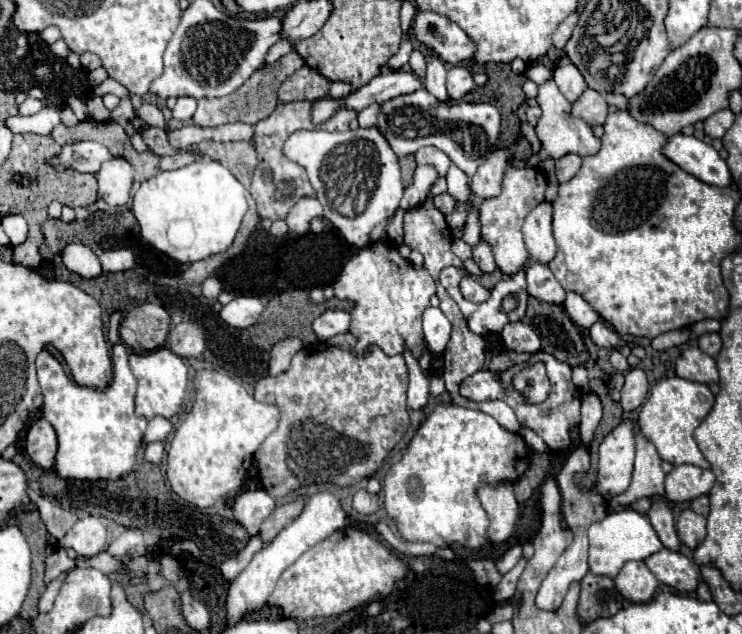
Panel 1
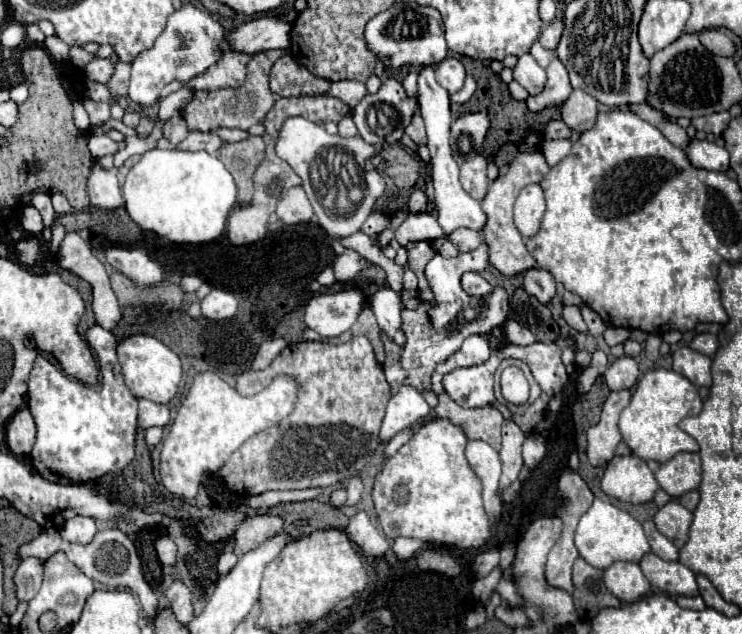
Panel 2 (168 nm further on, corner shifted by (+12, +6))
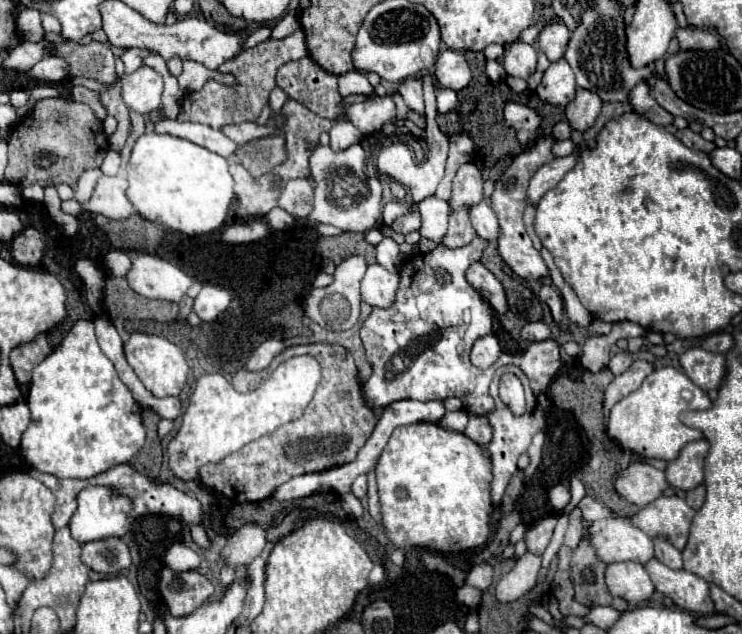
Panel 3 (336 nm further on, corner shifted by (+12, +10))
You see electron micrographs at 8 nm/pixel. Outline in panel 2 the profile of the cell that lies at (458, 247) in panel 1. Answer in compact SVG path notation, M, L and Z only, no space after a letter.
M410 214L410 218L404 220L394 236L402 246L406 246L412 240L438 240L446 234L432 214Z

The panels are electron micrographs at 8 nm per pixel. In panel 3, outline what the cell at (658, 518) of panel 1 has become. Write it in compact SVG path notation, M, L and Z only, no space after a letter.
M656 538L654 540L654 548L656 548L656 558L662 564L666 564L668 568L674 568L674 570L682 568L682 552L676 550L672 544L668 544L662 538Z

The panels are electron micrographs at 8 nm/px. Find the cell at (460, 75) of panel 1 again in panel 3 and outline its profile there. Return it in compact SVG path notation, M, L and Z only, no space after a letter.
M442 50L436 60L436 70L434 76L442 88L450 90L462 90L468 86L472 74L468 68L468 62L462 52L456 50Z

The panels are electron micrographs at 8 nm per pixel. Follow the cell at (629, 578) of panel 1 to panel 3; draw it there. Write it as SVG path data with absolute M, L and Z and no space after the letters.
M638 562L608 564L606 586L612 596L620 596L632 606L650 600L654 594L654 584L644 566Z

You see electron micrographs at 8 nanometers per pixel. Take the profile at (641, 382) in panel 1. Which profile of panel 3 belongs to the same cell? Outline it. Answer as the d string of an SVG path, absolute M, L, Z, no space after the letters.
M618 352L618 354L610 360L608 368L612 370L612 374L614 374L614 376L618 376L618 374L622 374L630 364L632 364L632 356L630 356L630 354L626 354L626 352Z

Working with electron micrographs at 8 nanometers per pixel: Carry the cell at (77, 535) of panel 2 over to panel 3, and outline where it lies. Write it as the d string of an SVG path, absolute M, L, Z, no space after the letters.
M88 486L78 492L76 496L78 508L70 520L72 538L80 544L102 540L102 538L122 538L130 530L130 512L132 512L132 498L120 494L112 486Z

